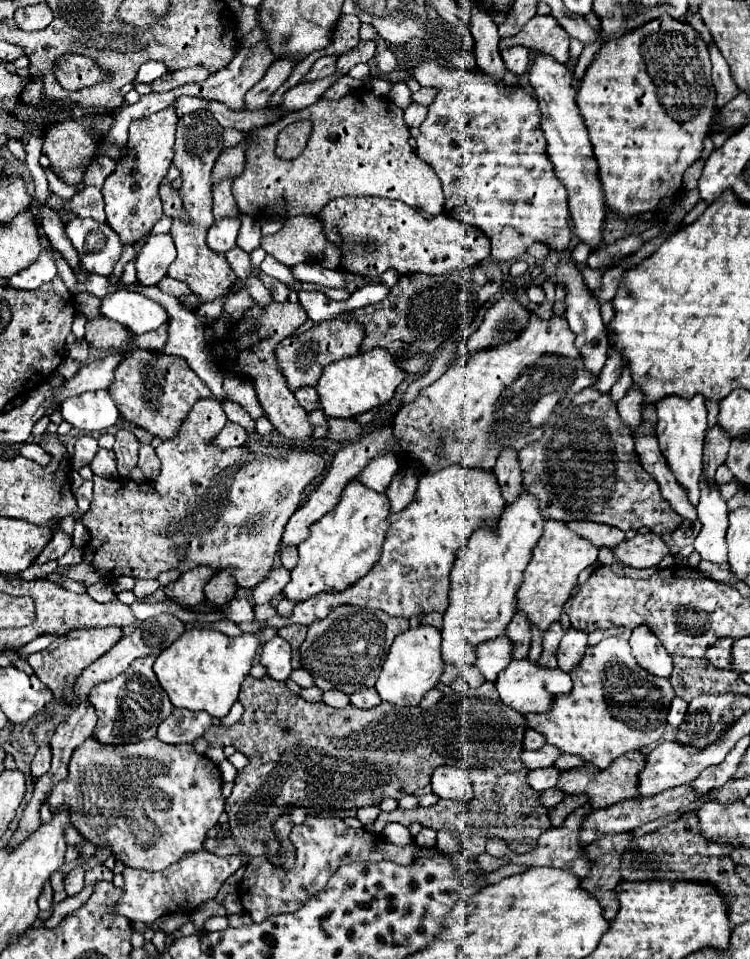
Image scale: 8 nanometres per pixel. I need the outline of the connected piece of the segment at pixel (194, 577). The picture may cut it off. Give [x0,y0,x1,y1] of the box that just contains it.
[165,567,213,605]

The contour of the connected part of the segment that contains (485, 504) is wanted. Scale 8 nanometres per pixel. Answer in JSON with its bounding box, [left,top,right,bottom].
[207,465,505,627]

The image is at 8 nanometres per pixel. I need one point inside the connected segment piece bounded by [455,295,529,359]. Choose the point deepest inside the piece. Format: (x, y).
(506, 319)

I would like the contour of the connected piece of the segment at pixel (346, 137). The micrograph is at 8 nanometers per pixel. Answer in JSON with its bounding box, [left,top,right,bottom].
[233,89,443,217]

